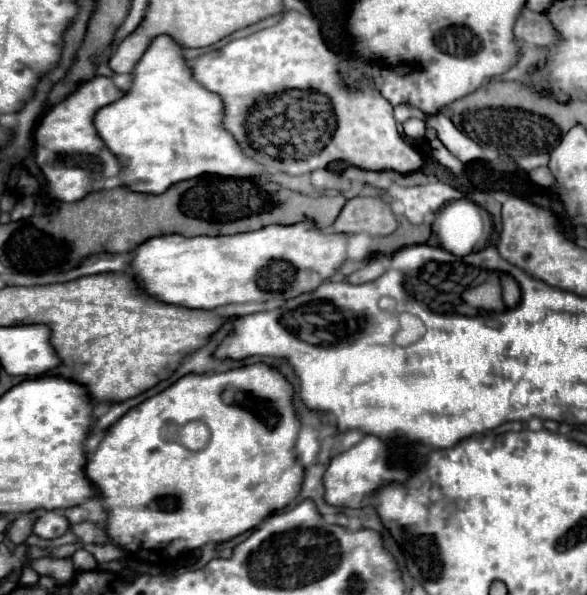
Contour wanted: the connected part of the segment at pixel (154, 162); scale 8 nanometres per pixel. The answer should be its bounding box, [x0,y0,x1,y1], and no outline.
[93,36,265,194]

